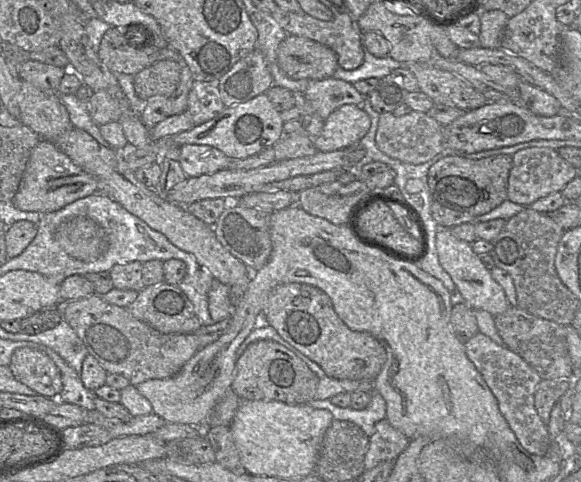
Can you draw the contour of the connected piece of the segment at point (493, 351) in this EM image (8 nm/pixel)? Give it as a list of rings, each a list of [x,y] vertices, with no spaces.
[[[477,333],[465,344],[465,350],[468,359],[497,399],[501,414],[523,448],[531,454],[546,456],[551,445],[550,436],[534,406],[535,391],[542,380],[538,373],[519,355],[481,333]]]

